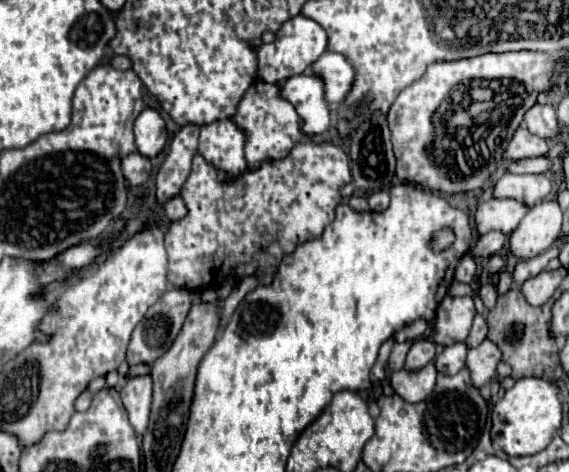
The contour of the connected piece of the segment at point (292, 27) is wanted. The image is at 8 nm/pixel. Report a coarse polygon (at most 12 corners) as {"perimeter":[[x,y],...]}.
{"perimeter":[[294,16],[256,46],[258,80],[306,72],[326,52],[324,28]]}

